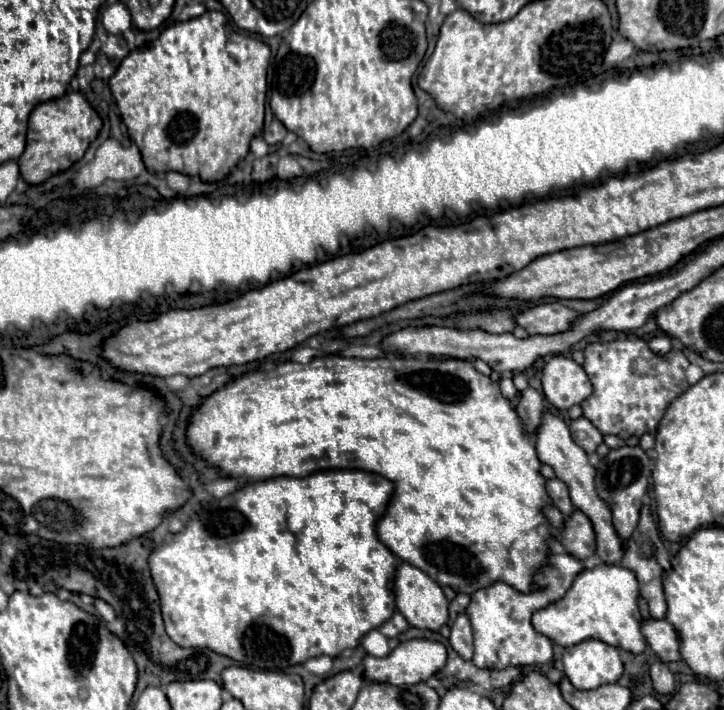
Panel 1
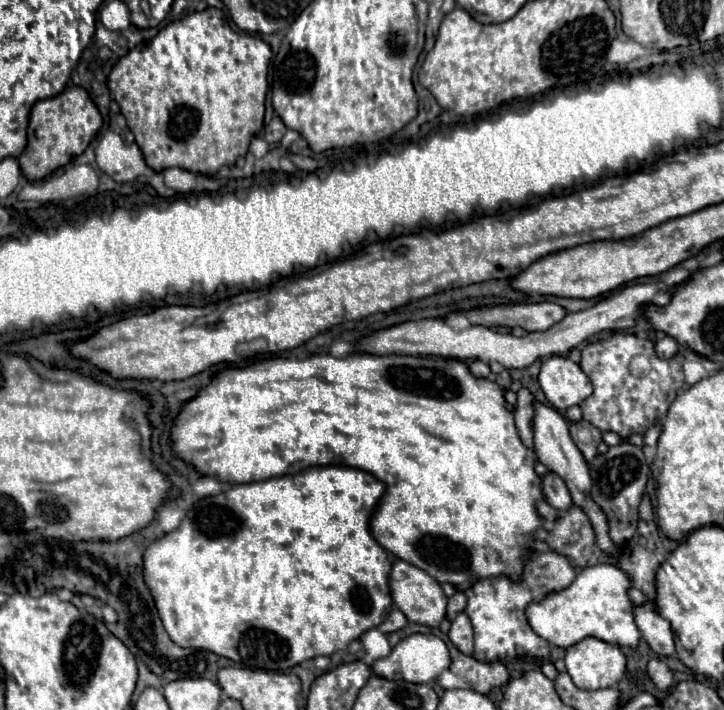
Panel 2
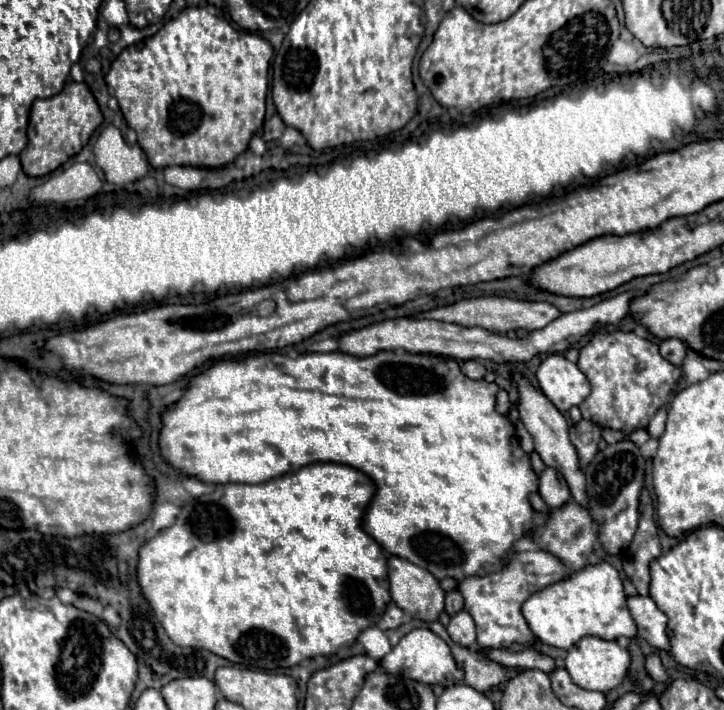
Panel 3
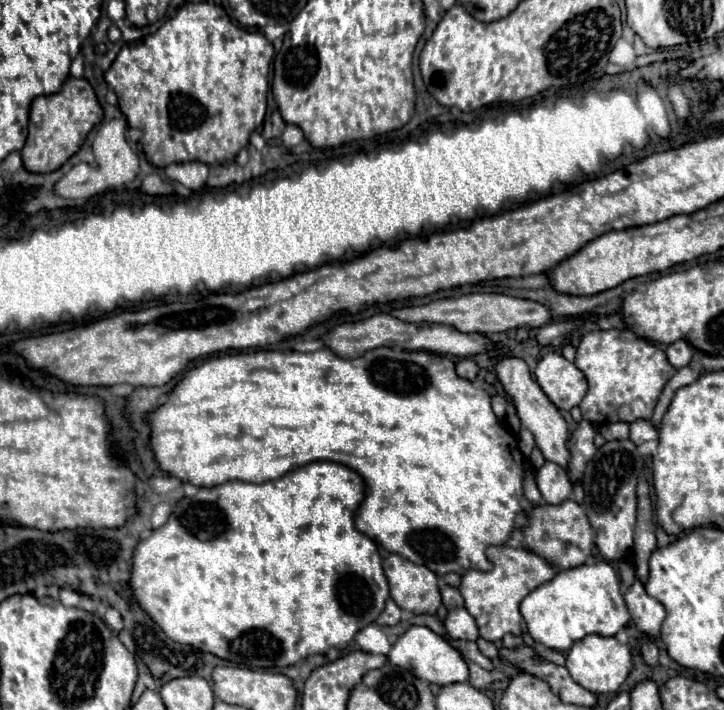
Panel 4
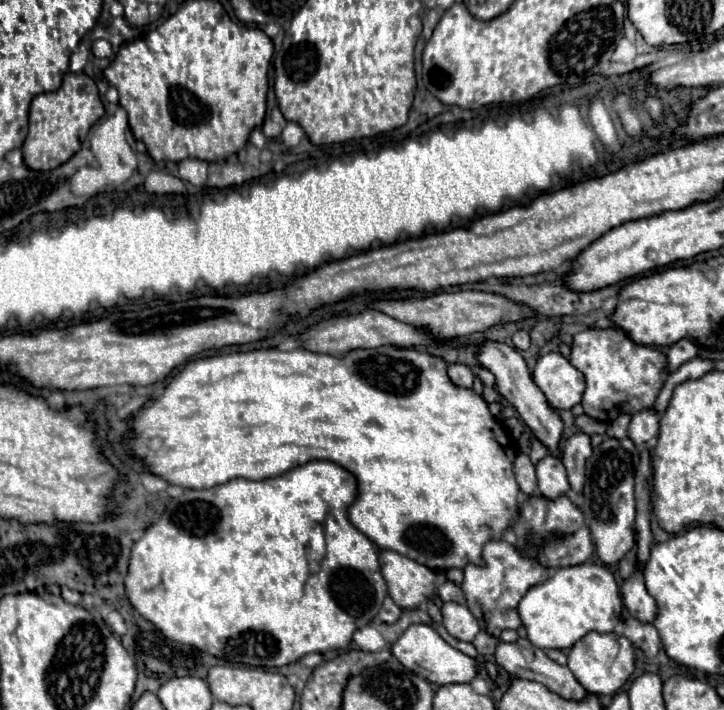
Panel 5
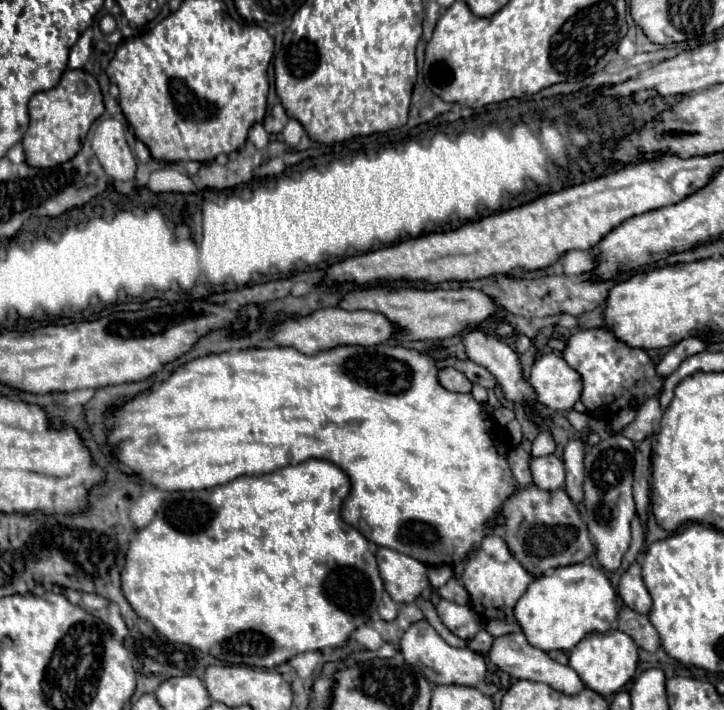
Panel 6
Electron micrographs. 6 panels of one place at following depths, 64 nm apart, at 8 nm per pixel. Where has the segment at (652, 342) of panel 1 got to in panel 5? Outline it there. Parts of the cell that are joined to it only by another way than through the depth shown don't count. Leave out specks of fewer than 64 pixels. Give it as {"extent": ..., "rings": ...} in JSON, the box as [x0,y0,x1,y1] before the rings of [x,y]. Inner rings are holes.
{"extent":[666,340,698,372],"rings":[[[680,340],[668,348],[668,354],[666,354],[668,356],[668,368],[674,372],[684,362],[696,358],[696,354],[698,354],[698,346],[692,344],[692,340]]]}

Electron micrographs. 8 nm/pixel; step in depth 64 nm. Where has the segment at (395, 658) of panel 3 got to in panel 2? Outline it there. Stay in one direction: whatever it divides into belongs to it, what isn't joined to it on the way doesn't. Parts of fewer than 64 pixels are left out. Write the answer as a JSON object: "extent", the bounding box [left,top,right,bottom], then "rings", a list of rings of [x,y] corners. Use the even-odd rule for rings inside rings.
{"extent":[370,634,450,684],"rings":[[[412,634],[398,642],[398,646],[392,648],[392,652],[386,658],[374,660],[370,664],[372,672],[386,680],[406,680],[414,684],[426,684],[430,680],[436,680],[444,670],[450,668],[450,654],[446,644],[434,636],[434,634]]]}

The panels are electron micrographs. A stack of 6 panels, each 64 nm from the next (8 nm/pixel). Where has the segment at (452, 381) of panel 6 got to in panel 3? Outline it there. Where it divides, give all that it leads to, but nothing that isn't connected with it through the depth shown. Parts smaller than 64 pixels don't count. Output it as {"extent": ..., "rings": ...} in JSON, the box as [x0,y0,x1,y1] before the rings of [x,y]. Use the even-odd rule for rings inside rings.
{"extent":[462,360,486,380],"rings":[[[468,360],[468,362],[462,364],[462,372],[464,372],[468,378],[478,380],[478,378],[484,378],[486,368],[484,368],[484,364],[480,364],[478,360]]]}

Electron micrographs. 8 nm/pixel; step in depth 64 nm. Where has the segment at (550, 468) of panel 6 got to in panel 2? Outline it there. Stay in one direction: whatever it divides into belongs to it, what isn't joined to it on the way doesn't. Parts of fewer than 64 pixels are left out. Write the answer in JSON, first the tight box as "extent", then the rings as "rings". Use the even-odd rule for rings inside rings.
{"extent":[542,472,572,512],"rings":[[[554,472],[546,474],[542,478],[542,486],[544,486],[544,494],[546,494],[546,500],[550,506],[554,506],[560,512],[566,512],[572,506],[570,492],[568,492],[568,488],[560,476],[556,476]]]}

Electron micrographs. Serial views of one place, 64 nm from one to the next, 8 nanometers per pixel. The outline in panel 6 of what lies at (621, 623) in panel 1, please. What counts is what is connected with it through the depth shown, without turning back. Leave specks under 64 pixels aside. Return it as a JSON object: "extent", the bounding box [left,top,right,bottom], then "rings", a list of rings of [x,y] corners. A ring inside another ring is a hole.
{"extent":[514,564,618,652],"rings":[[[572,564],[538,576],[518,600],[514,616],[528,642],[544,652],[572,650],[590,632],[608,632],[618,616],[616,590],[602,568]]]}

